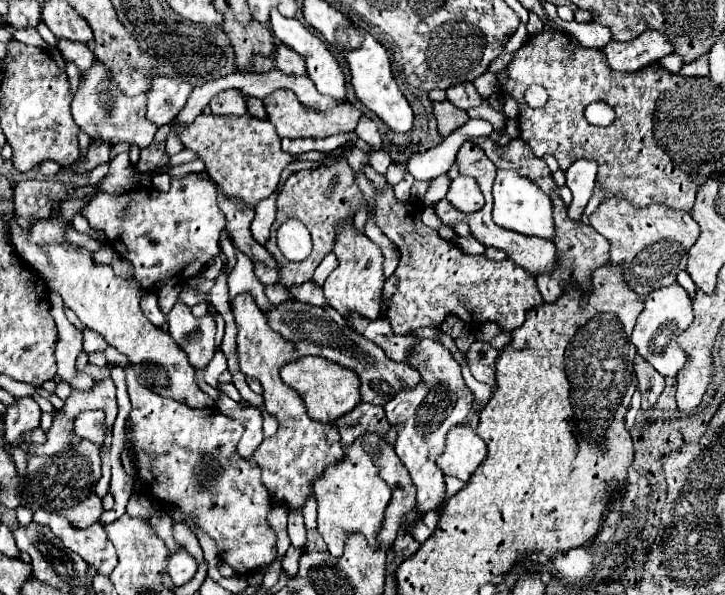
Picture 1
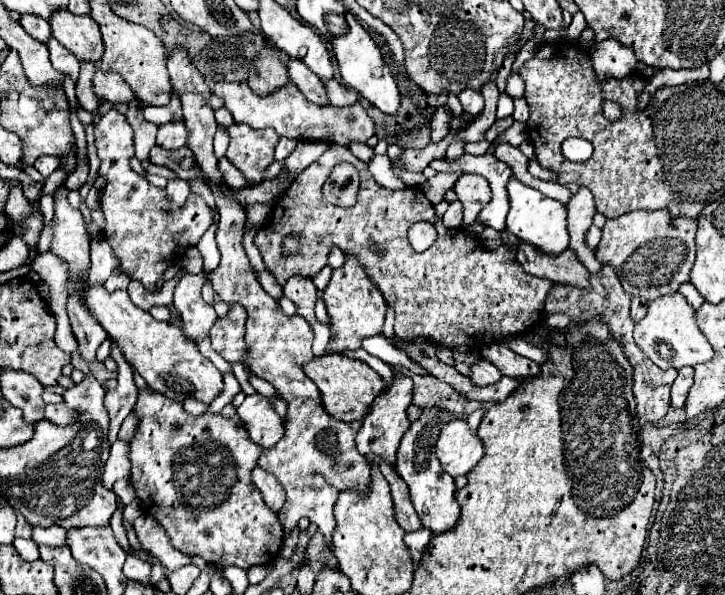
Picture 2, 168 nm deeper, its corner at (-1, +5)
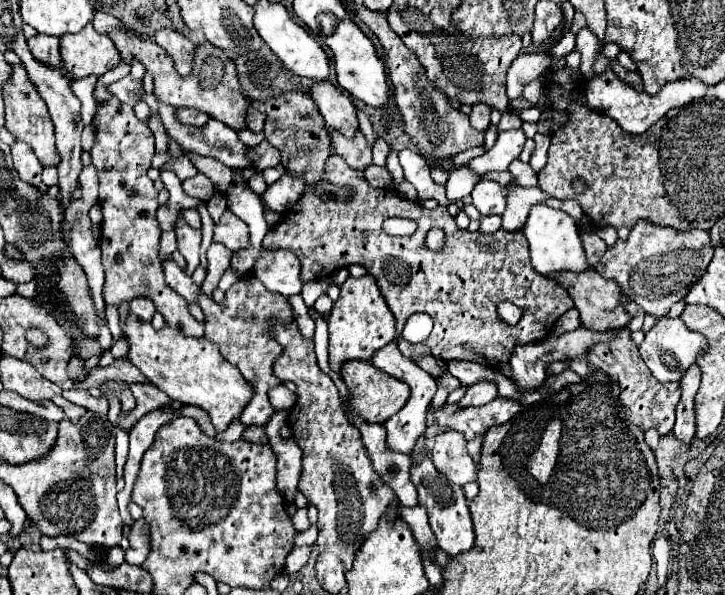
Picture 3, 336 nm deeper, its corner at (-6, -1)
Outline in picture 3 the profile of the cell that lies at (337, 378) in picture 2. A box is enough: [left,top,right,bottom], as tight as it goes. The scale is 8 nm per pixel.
[341,360,409,424]

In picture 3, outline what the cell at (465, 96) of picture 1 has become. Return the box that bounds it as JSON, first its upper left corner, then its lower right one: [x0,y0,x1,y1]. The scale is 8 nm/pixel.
[471,104,491,130]

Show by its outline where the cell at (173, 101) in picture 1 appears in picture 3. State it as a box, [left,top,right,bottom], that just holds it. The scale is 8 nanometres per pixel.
[175,108,209,128]

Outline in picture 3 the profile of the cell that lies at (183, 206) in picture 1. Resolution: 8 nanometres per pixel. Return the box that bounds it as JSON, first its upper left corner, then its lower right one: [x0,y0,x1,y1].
[91,98,203,336]

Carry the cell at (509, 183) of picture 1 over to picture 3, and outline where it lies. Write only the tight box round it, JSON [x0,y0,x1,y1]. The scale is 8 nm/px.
[521,204,589,276]

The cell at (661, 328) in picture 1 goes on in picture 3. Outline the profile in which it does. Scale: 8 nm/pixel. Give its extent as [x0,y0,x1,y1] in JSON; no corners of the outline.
[639,318,707,382]

